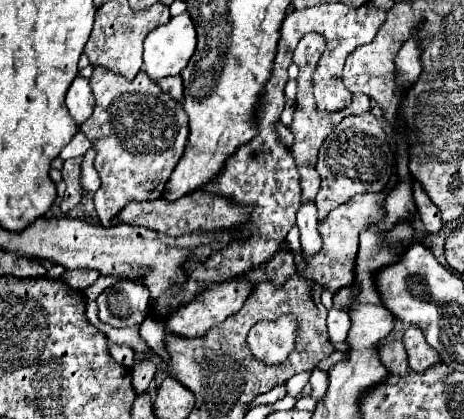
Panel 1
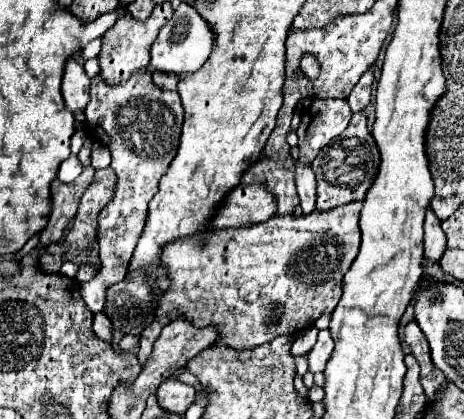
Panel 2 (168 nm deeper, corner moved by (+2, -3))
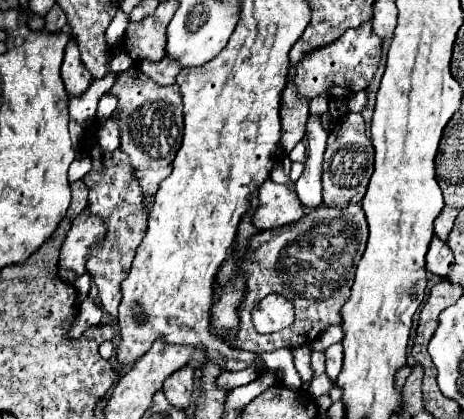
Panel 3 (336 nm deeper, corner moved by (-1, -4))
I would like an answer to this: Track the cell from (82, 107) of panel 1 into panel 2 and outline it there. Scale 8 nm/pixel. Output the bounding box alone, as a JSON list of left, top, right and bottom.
[62,56,90,112]

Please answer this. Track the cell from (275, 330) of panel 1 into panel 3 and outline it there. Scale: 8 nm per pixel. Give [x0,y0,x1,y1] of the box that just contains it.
[213,205,367,353]

